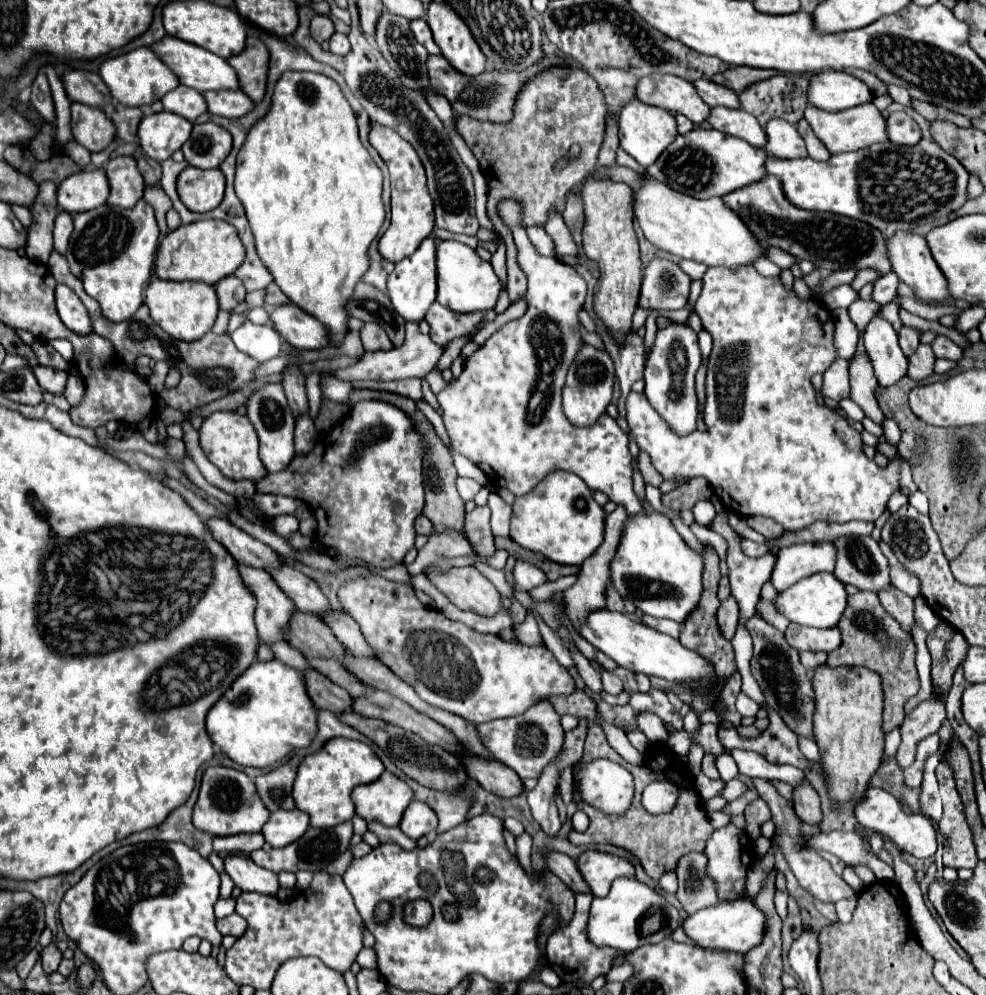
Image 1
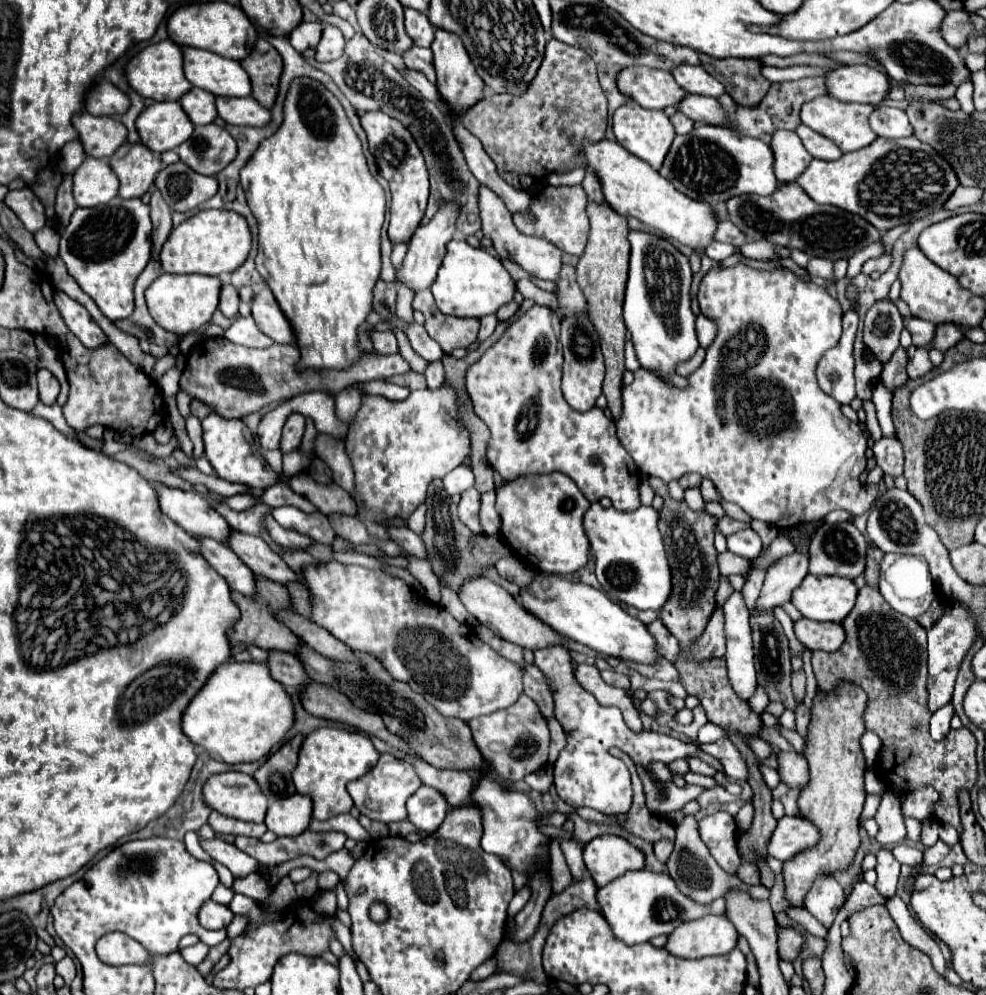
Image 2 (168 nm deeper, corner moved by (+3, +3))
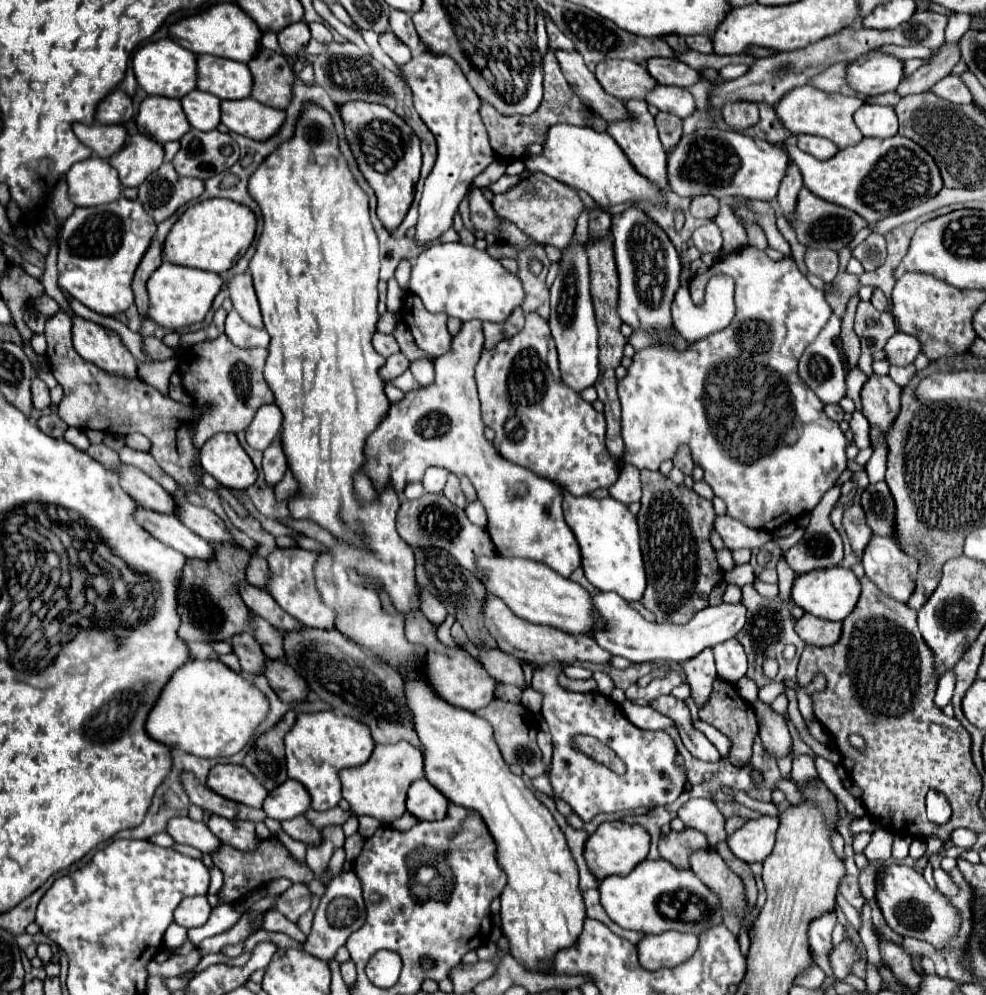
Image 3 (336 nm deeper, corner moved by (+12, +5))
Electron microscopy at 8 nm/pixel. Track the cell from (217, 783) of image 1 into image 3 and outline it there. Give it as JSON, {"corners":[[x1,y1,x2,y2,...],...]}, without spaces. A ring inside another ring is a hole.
{"corners":[[216,765,208,773,206,785,222,795,224,799,244,803,248,807,260,809,268,791,248,773,242,765]]}

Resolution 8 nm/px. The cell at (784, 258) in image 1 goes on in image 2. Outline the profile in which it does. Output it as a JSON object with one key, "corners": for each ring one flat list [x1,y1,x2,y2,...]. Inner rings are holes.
{"corners":[[731,221,719,223,713,239,715,239,715,241,723,241,723,243,731,243,731,245,735,245,735,247,739,247,741,243,745,243,745,235,741,235,739,229,737,229]]}

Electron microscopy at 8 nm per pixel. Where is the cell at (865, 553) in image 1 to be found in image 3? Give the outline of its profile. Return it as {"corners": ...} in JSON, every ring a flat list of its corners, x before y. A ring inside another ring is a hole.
{"corners":[[840,485,832,487,832,491,828,491,822,501,818,503,818,507,812,511,810,515,810,523,804,531,804,537,788,551,784,553,788,565,800,575,800,573,808,573,812,569,828,569,828,567,836,567,842,563,844,559,844,545,842,545,842,537,838,533,838,529,832,525,830,521,830,511,832,511,832,505,838,501,840,497]]}

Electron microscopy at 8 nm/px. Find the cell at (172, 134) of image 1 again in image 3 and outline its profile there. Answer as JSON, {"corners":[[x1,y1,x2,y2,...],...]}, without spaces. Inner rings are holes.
{"corners":[[146,97,136,115,136,127,140,133,156,139,156,143,178,141,190,131,180,99,168,97]]}

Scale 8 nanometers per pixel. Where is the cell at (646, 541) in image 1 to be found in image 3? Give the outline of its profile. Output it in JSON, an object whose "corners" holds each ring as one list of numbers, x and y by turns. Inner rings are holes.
{"corners":[[564,491,562,507,564,519,578,539,586,579,600,591,614,591,626,601,640,601,646,591,646,571,640,551,638,519,630,513,628,505,612,497,574,497,568,491]]}

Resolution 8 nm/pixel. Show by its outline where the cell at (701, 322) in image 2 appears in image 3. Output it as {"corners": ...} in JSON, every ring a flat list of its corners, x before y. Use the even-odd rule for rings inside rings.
{"corners":[[714,275,706,287,706,299,702,305,694,305,690,299,690,293,686,287,680,287,674,303,672,303,672,319,674,319,674,327,676,331,686,339,686,341,700,341,724,327,728,327,728,323,734,317,734,279,726,277,726,275]]}

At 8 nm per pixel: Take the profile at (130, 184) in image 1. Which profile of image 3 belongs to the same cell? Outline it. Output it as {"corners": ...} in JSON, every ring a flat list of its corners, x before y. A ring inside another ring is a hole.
{"corners":[[136,133,126,137,126,143,108,163,118,171,122,187,140,187,140,183,162,165,162,145,148,135]]}

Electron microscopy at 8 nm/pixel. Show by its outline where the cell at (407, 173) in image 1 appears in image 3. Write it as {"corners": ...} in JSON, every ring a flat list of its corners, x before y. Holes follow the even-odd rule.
{"corners":[[350,101,340,107,340,115,344,119,350,149,358,161,358,167,376,191,378,219,388,231,394,231,404,221,414,201,414,187,422,165,420,141,414,131,404,123,404,119,378,103]]}

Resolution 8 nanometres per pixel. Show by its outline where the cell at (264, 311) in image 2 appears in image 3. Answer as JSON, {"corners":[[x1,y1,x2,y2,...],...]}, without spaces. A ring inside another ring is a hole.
{"corners":[[246,271,242,275,236,275,232,281,228,281,228,291,230,291,230,299,234,303,234,309,240,313,240,317,246,323,250,323,252,327,264,329,262,313,258,307,258,297,254,291,250,273]]}

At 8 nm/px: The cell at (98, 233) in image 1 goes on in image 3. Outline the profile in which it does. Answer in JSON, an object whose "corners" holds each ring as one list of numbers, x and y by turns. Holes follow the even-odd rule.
{"corners":[[120,197,108,207,106,203,96,207,76,207,64,221,60,235,58,285,82,305,104,317,124,313,134,303,130,283,154,233,156,223,144,207,140,207,140,201]]}

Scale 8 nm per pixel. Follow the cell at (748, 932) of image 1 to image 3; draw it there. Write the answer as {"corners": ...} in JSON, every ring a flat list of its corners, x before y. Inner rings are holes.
{"corners":[[664,931,660,935,646,935,638,947,640,965,656,971,662,967,676,967,690,959,698,949,700,937,680,931]]}

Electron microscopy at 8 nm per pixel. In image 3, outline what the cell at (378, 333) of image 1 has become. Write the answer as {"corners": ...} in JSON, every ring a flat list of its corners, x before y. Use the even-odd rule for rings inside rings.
{"corners":[[374,333,372,345,374,345,374,349,376,349,382,357,390,357,390,355,394,355,394,353,400,351,400,349,398,349,398,343,396,343,396,339,394,339,392,335]]}

